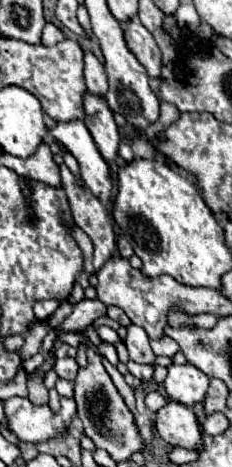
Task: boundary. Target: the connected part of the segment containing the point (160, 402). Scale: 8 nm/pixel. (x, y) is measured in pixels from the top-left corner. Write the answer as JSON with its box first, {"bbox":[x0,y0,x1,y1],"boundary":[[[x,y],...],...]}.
{"bbox":[145,391,167,411],"boundary":[[[153,391],[153,393],[147,393],[147,397],[145,397],[145,405],[147,405],[147,409],[149,411],[157,411],[159,407],[163,407],[167,403],[167,399],[159,393],[159,391]]]}

